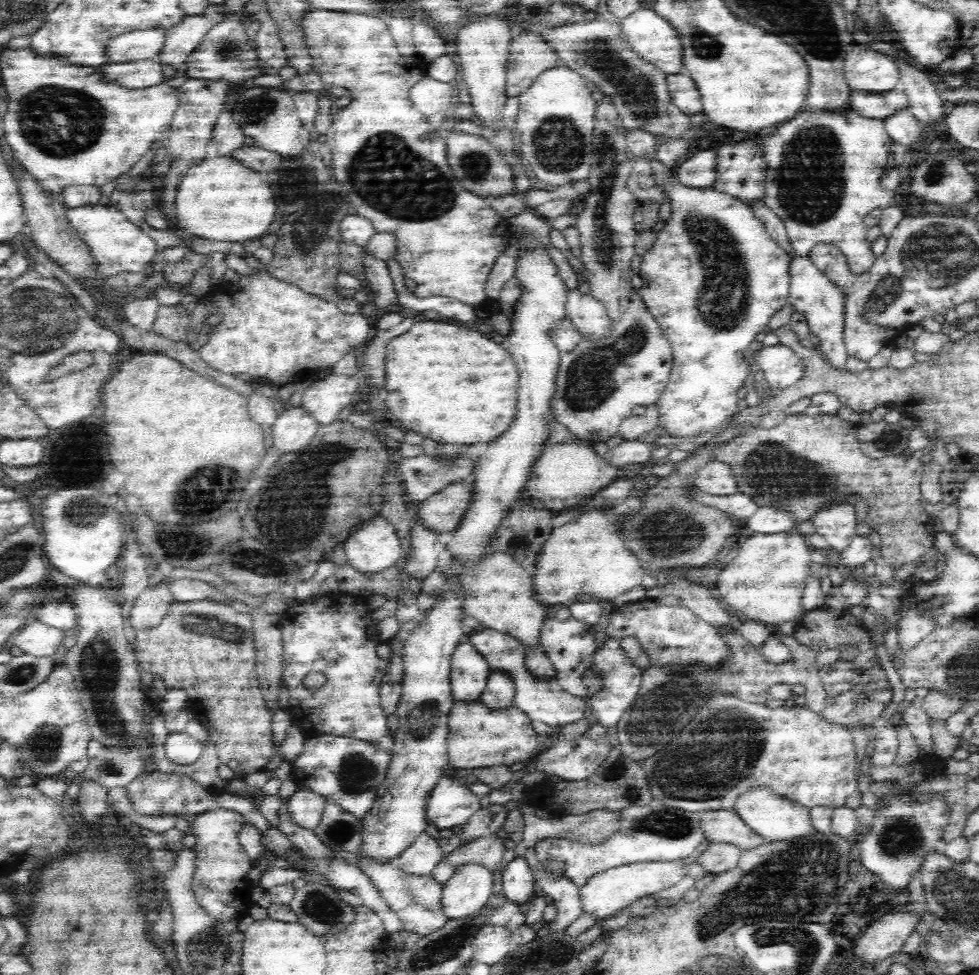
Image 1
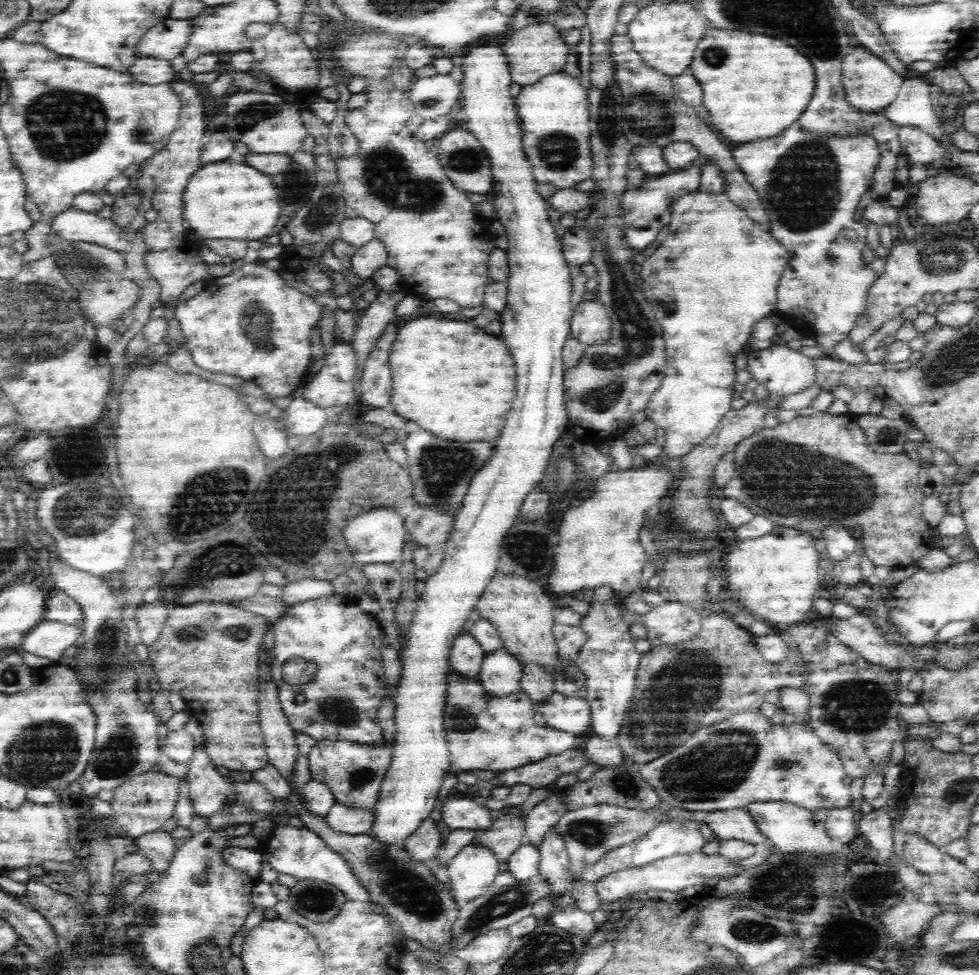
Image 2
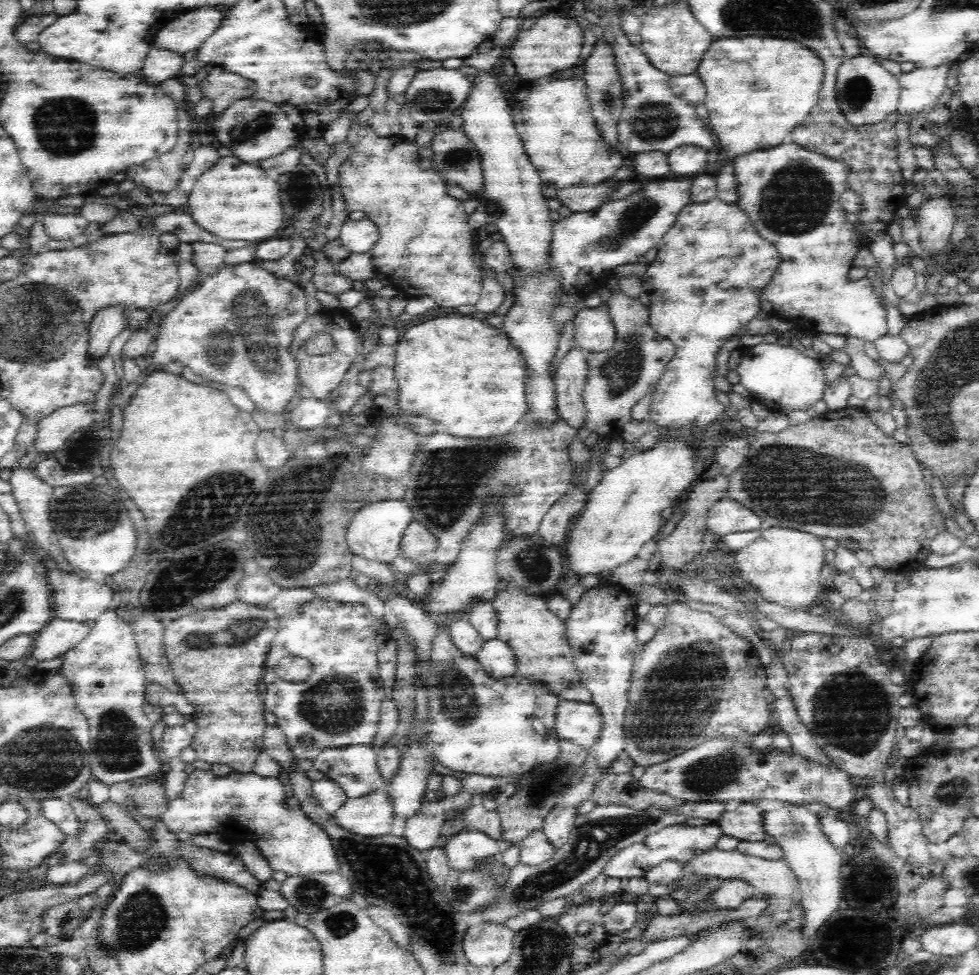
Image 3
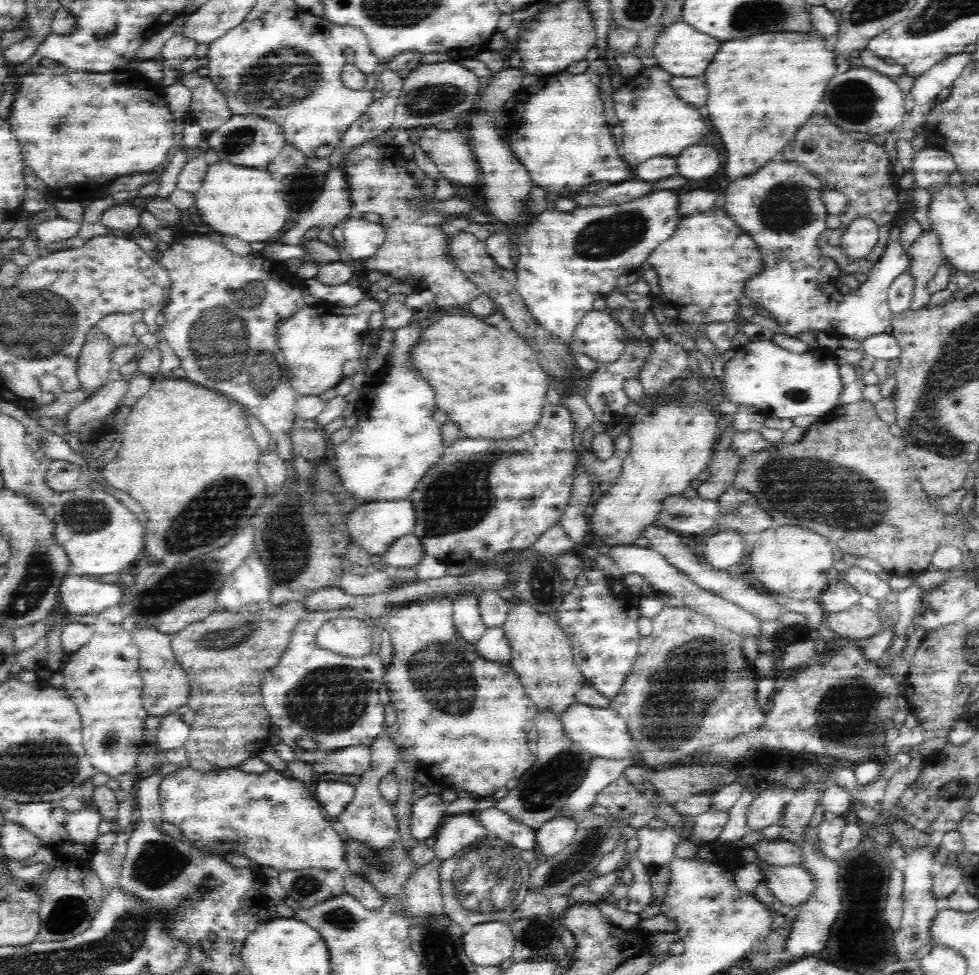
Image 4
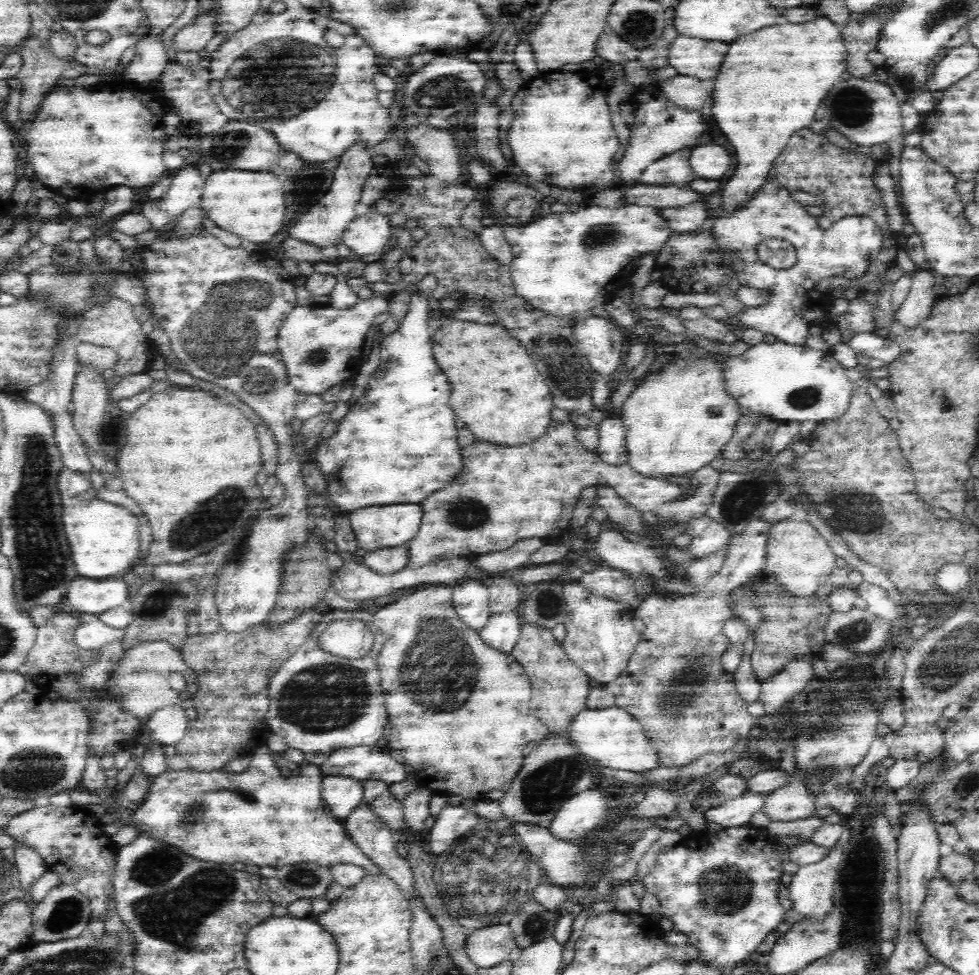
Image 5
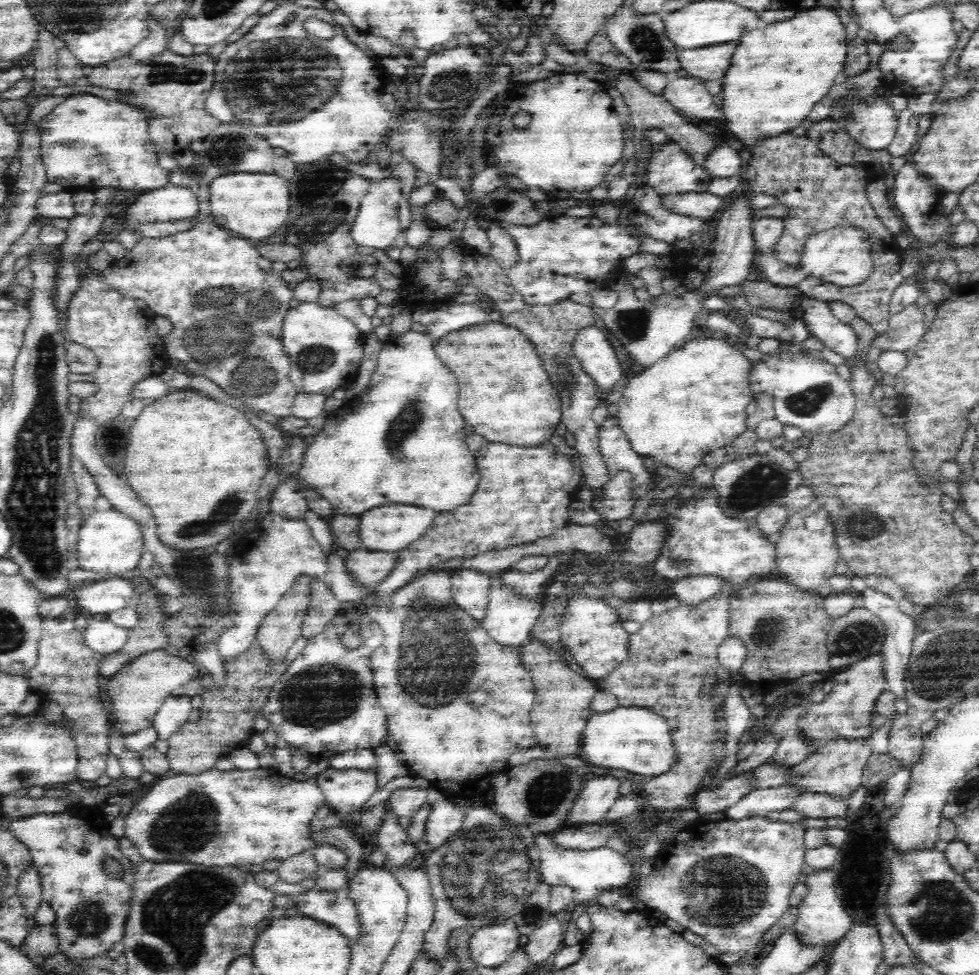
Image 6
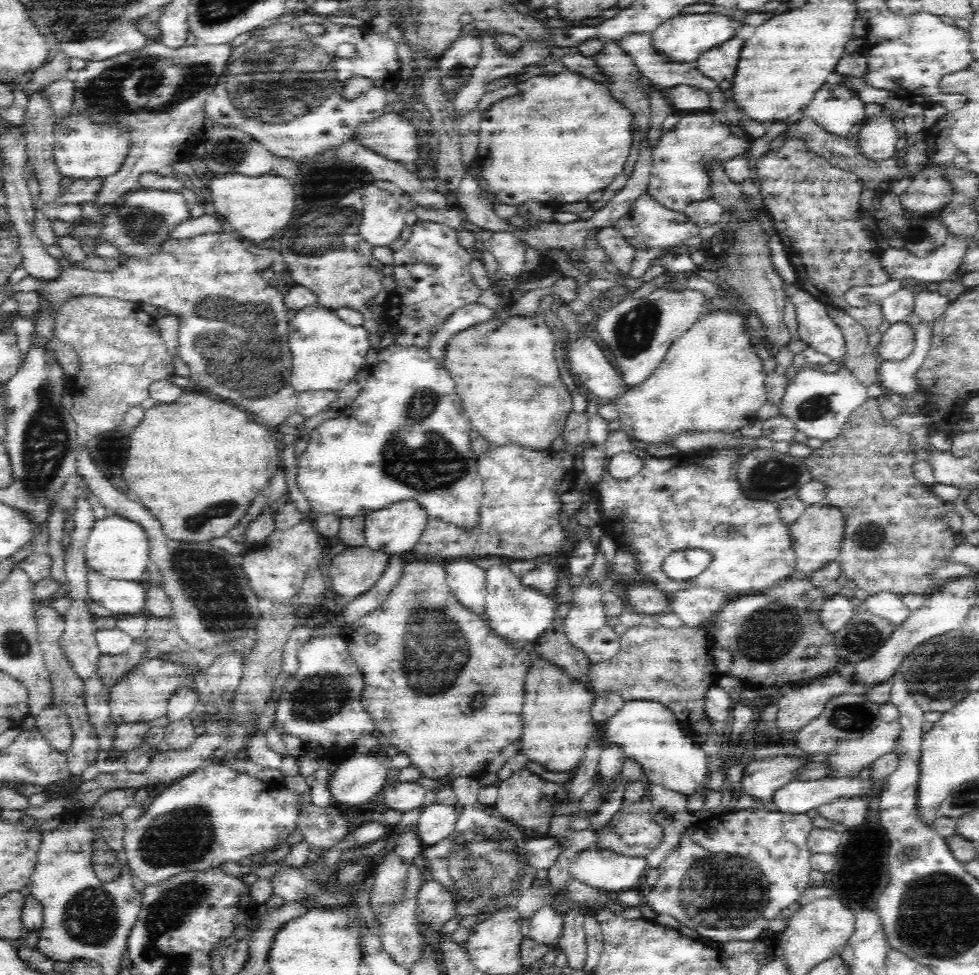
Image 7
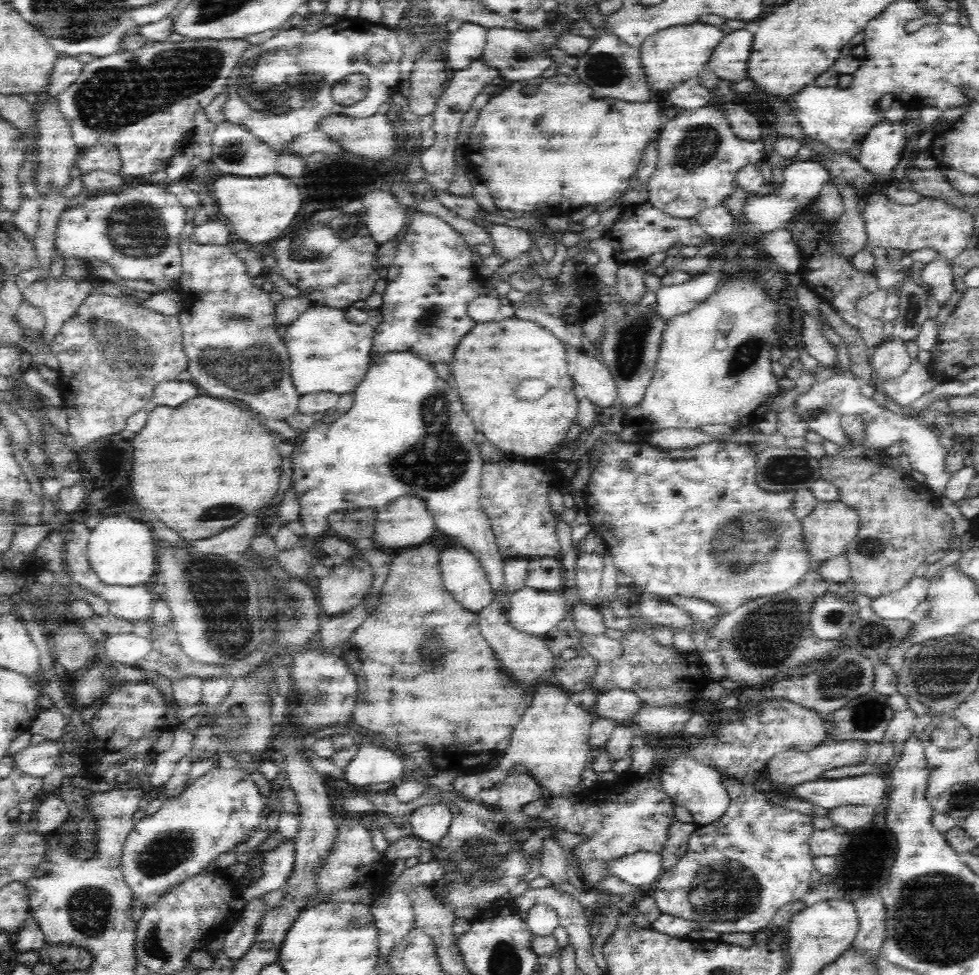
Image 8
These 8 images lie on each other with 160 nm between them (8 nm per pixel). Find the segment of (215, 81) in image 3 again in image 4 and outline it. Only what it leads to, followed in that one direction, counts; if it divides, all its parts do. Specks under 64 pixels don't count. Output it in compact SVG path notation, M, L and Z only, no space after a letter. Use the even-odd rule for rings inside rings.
M197 71L184 72L178 83L187 86L191 92L188 115L204 132L215 131L231 117L230 111L226 107L226 99L224 99L222 91L217 89L217 86L210 80L210 77L201 76Z

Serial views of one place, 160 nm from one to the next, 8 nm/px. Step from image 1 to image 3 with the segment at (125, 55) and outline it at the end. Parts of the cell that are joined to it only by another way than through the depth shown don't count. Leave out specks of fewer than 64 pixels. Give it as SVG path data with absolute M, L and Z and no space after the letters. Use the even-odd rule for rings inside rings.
M236 3L202 6L187 11L155 33L153 44L184 53L199 49L230 18L231 8Z

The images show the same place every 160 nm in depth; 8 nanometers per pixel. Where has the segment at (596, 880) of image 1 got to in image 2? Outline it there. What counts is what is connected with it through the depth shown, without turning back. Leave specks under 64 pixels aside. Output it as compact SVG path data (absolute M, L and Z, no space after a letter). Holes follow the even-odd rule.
M698 851L692 854L661 858L639 869L618 871L597 880L595 883L601 904L607 907L610 902L618 902L618 900L624 902L634 892L640 893L640 890L646 890L646 888L666 890L666 892L678 892L678 890L684 890L688 886L702 885L705 880L709 880L710 878L716 878L716 880L722 881L724 879L734 878L745 873L748 869L752 869L752 866L741 865L740 861L735 858L724 858L719 853L706 854Z

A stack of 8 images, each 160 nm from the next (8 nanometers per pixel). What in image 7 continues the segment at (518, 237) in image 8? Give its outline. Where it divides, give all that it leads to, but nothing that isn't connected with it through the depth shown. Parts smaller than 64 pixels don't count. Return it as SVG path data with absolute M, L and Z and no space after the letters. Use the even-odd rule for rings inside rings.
M493 232L486 249L500 265L500 272L510 279L518 277L525 266L526 248L516 234Z

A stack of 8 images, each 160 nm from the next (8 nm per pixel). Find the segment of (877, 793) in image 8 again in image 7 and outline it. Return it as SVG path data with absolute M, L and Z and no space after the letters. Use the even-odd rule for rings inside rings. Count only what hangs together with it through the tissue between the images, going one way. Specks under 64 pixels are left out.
M860 776L825 778L810 781L792 781L774 793L773 803L780 812L786 812L788 814L804 814L811 808L818 808L823 804L830 804L835 800L849 798L868 799L873 786L874 780L872 780L872 778L863 780Z

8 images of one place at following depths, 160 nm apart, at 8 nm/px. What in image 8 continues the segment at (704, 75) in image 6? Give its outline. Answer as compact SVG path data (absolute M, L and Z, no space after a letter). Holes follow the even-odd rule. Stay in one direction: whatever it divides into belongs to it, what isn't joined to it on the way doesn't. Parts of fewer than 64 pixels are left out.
M748 30L732 31L716 45L706 64L707 68L722 80L734 83L746 80L752 40L752 32Z

